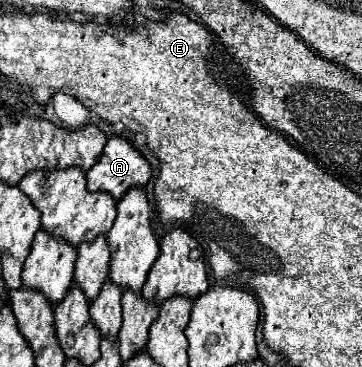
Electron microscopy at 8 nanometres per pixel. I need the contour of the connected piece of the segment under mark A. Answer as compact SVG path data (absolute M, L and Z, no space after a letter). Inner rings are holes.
M111 136L97 164L87 172L89 190L107 190L119 200L131 186L145 186L151 164L125 138Z

